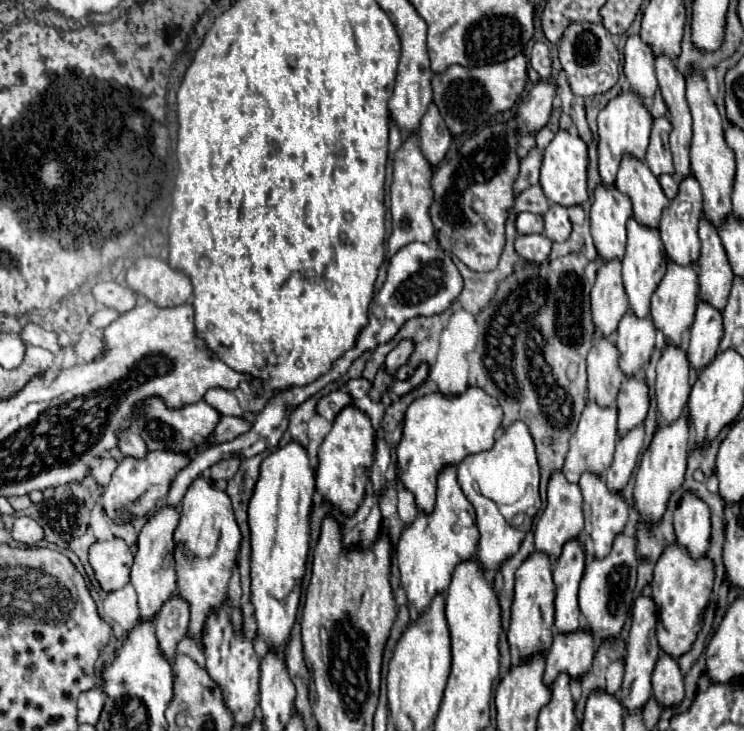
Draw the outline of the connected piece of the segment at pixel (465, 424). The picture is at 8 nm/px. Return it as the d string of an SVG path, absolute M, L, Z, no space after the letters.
M468 387L460 397L430 393L418 397L406 409L402 423L402 441L396 447L398 481L414 495L418 511L432 513L436 501L438 473L448 465L458 465L464 457L488 451L494 445L496 431L502 423L502 411L496 399L478 387Z

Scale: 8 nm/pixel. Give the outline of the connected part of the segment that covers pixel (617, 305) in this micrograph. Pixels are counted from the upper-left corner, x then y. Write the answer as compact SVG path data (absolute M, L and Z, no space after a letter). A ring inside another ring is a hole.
M620 259L604 261L598 269L596 283L592 287L592 319L602 335L612 337L624 311L628 311L628 297L622 285Z

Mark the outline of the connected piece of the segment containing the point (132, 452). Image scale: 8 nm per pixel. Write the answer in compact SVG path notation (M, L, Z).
M126 429L126 431L120 433L120 451L122 451L122 455L126 455L126 457L144 459L146 453L148 453L148 447L146 447L144 439L142 439L138 433Z

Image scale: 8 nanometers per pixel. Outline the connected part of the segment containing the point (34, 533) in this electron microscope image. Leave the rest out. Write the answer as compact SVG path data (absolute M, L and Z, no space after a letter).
M18 517L12 529L12 537L26 545L36 545L44 539L44 529L30 517Z

